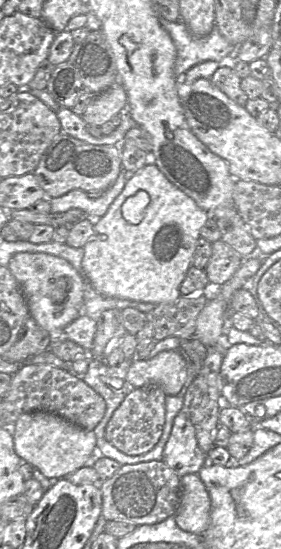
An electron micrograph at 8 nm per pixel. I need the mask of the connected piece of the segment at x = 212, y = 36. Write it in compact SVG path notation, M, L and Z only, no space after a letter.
M159 17L161 26L169 33L177 50L174 72L181 78L193 66L205 62L221 62L233 50L234 45L228 42L219 32L217 26L205 37L195 37L182 21L170 22Z

